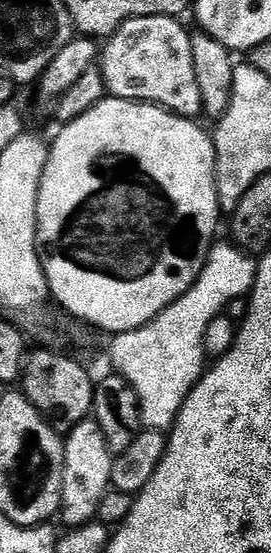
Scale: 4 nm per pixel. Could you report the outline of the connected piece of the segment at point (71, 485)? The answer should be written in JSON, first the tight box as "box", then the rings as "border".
{"box":[59,419,115,529],"border":[[[95,419],[79,422],[70,432],[64,433],[63,443],[63,490],[61,491],[61,510],[59,520],[66,525],[66,529],[82,528],[85,524],[94,523],[97,520],[99,502],[111,491],[111,466],[115,453],[107,446],[107,440],[103,438],[103,430],[99,430],[99,422]]]}

